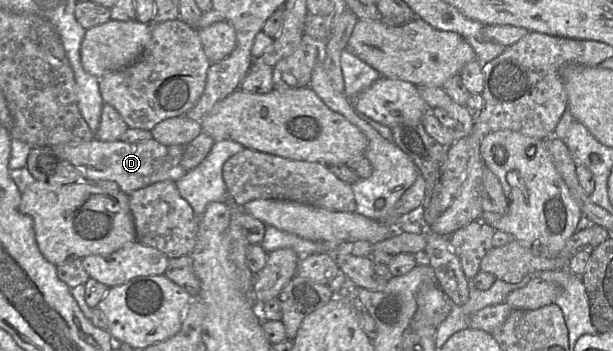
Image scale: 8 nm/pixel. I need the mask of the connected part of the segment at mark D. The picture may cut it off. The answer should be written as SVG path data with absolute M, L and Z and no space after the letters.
M94 138L82 143L68 143L50 146L58 155L74 165L85 180L108 180L118 184L121 191L130 195L136 190L161 181L177 182L188 171L174 161L169 155L167 146L154 138L136 143L102 141Z

